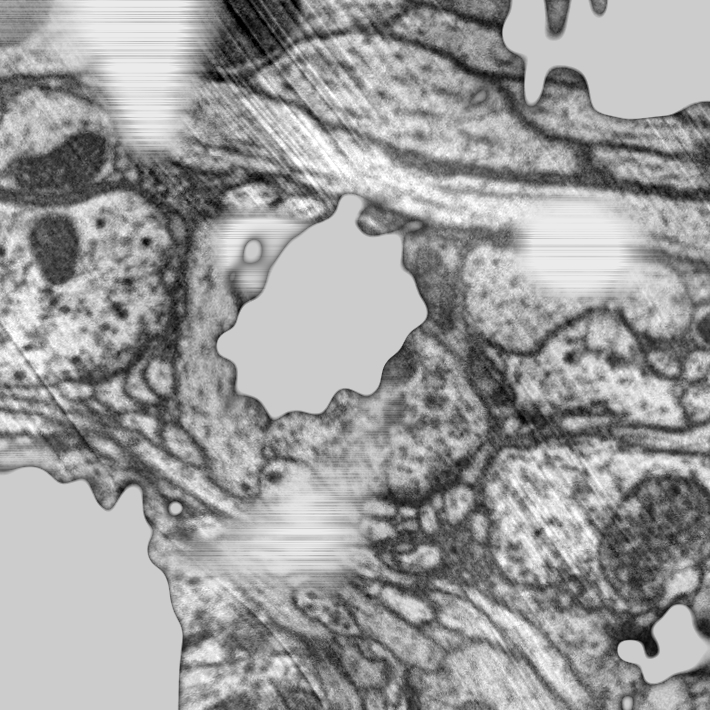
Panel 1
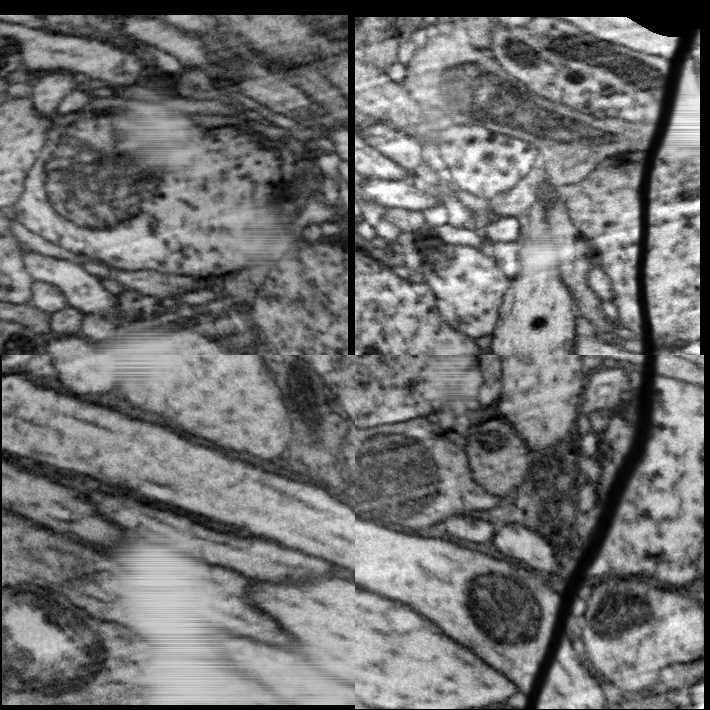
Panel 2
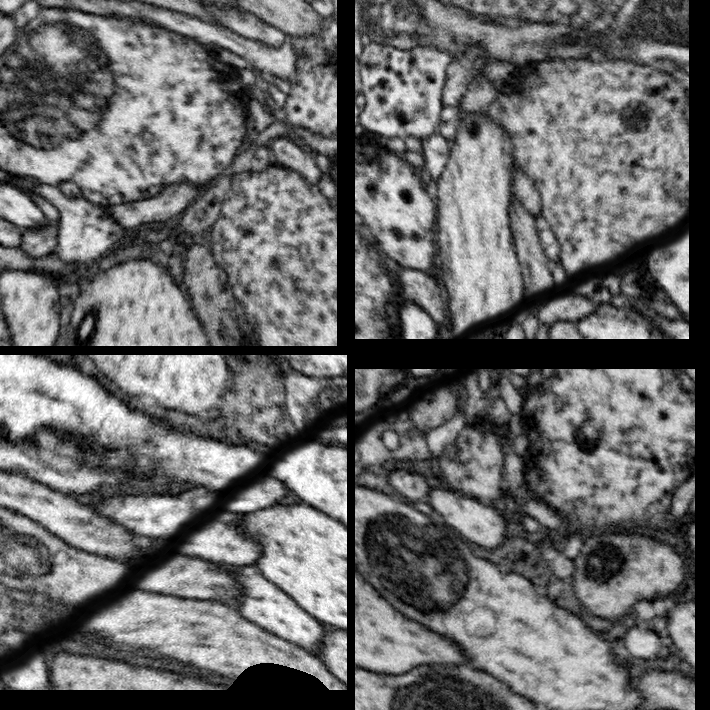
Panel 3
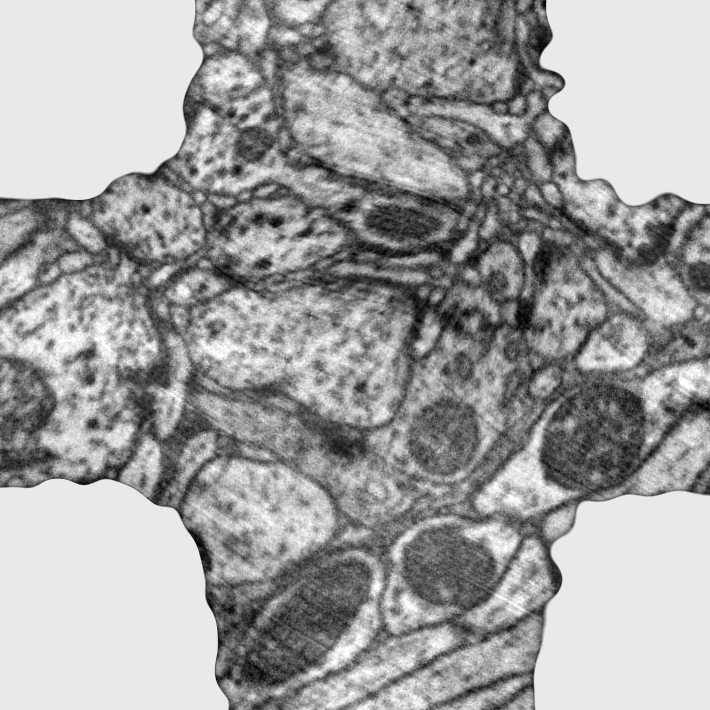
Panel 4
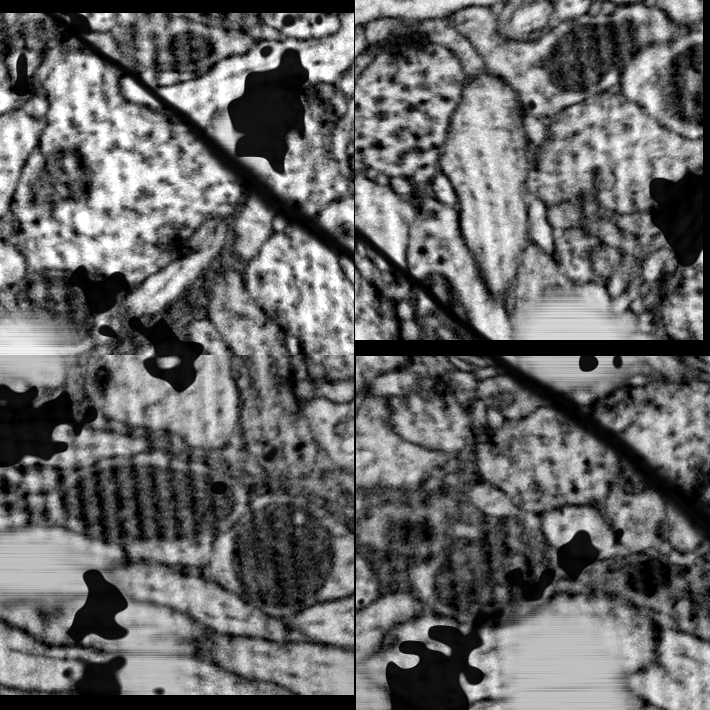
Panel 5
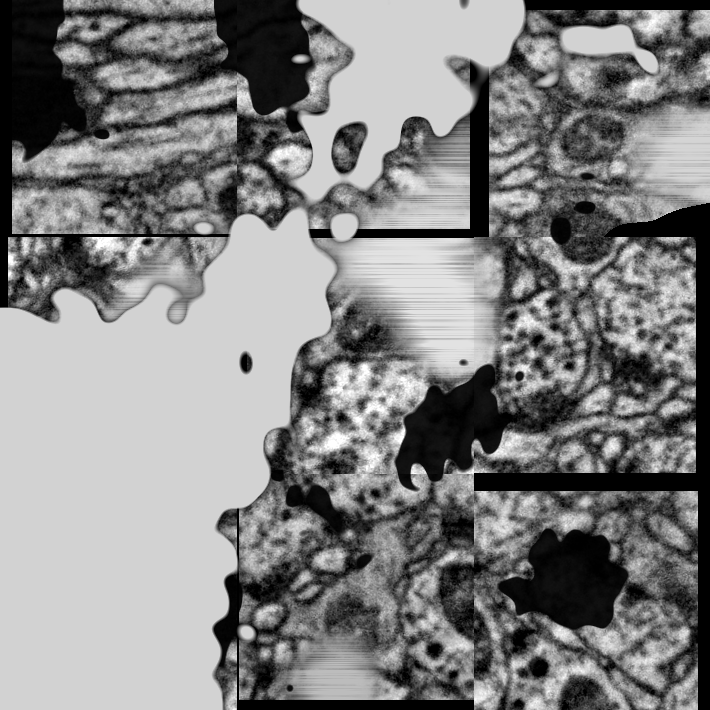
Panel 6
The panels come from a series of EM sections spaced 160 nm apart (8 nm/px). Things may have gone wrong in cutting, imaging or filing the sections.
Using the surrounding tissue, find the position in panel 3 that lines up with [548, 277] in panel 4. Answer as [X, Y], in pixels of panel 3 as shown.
[481, 436]

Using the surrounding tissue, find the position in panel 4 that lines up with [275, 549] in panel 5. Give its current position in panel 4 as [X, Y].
[443, 563]

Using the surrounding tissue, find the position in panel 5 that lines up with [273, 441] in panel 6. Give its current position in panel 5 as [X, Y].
[232, 198]

